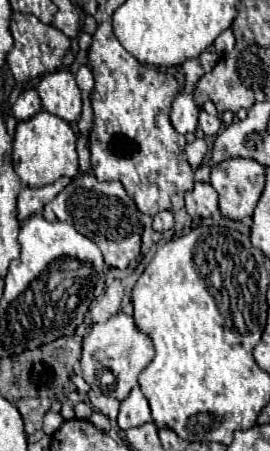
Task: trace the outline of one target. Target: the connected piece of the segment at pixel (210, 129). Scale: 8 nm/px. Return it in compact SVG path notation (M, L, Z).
M205 110L199 114L199 128L205 132L205 136L213 136L217 134L217 130L221 128L221 118L219 116L211 116Z

